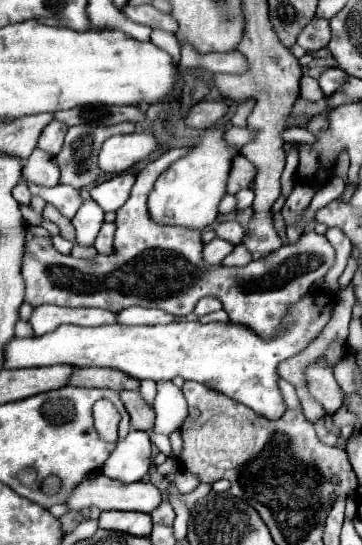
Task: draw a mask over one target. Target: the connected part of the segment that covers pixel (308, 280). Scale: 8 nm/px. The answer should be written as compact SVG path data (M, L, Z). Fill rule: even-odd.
M188 148L168 150L140 170L128 202L116 212L118 228L114 238L114 254L98 254L94 260L78 260L74 256L60 254L52 246L52 240L46 242L44 238L32 238L26 242L26 248L38 252L38 306L96 306L112 312L130 306L144 306L162 308L174 316L186 316L194 310L200 298L212 294L224 304L230 322L246 324L264 338L280 332L280 322L290 310L290 304L298 302L306 290L318 278L324 278L334 266L336 252L332 244L322 234L304 232L296 244L286 244L244 268L206 268L202 262L200 230L158 224L148 212L148 194L156 178L186 152Z

